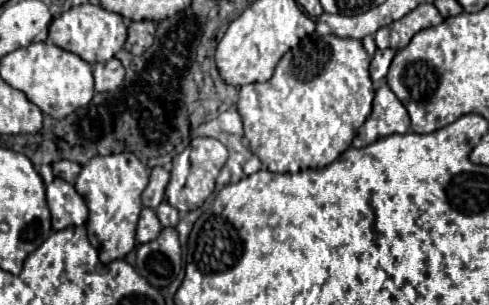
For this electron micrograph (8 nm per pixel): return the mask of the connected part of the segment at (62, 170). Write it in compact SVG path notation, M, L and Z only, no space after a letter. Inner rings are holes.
M60 160L60 162L52 164L52 172L54 172L56 178L62 178L62 180L72 184L76 180L78 172L80 172L80 164L70 162L70 160Z

